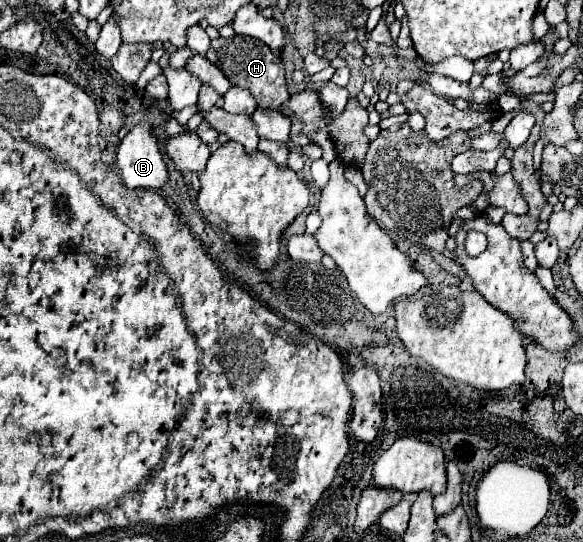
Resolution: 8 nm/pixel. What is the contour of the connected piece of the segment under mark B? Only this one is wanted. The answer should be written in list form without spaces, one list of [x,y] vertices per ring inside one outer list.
[[[138,122],[118,146],[118,168],[128,188],[160,188],[168,170],[152,126]]]

